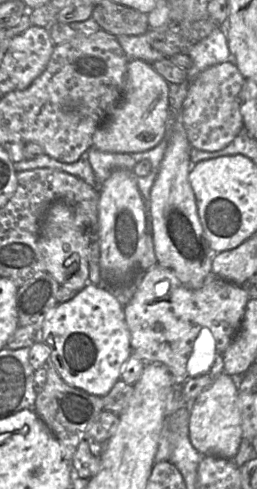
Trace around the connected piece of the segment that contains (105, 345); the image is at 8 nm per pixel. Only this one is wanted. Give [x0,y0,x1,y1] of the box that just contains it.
[41,283,132,396]

